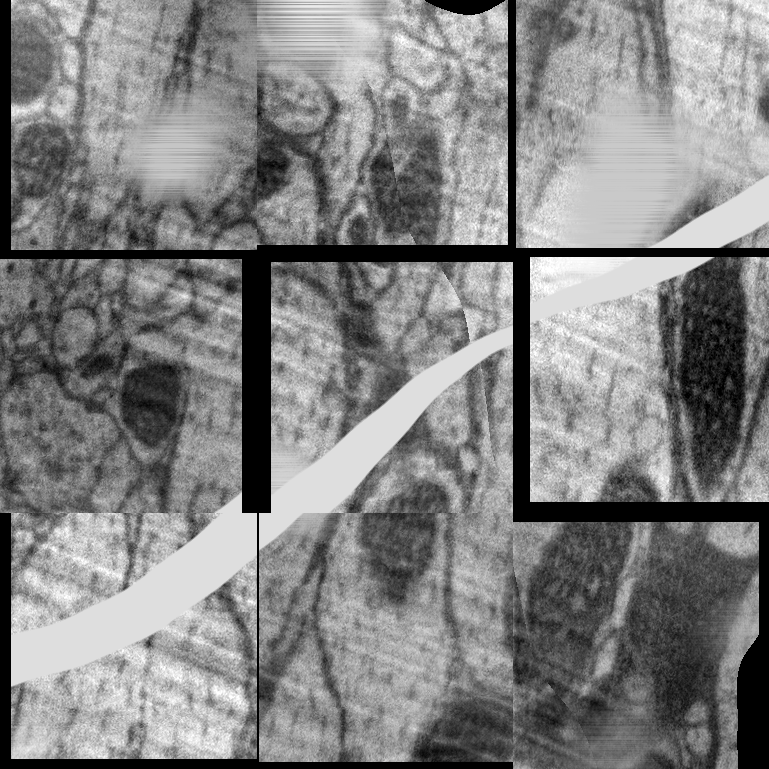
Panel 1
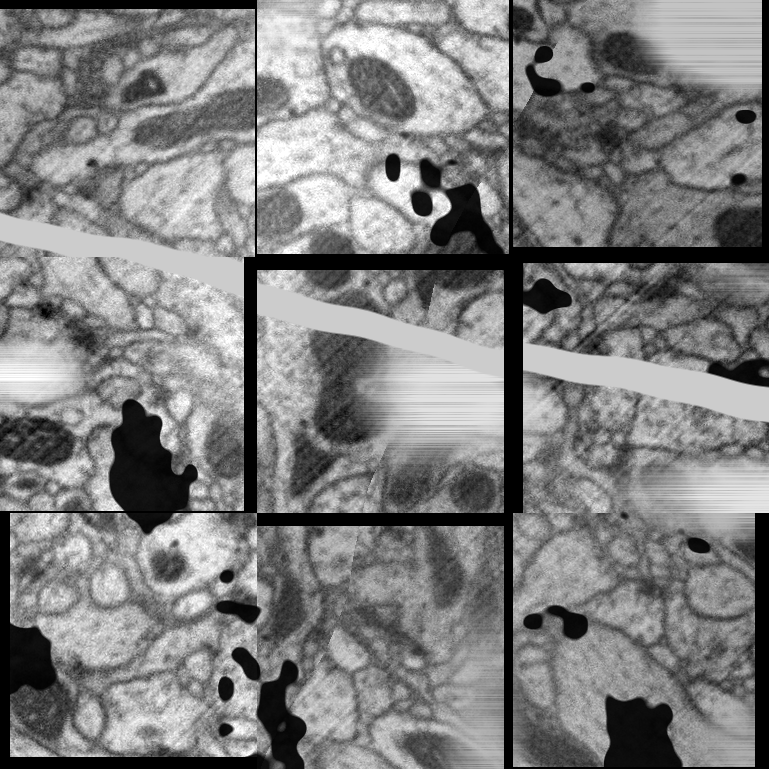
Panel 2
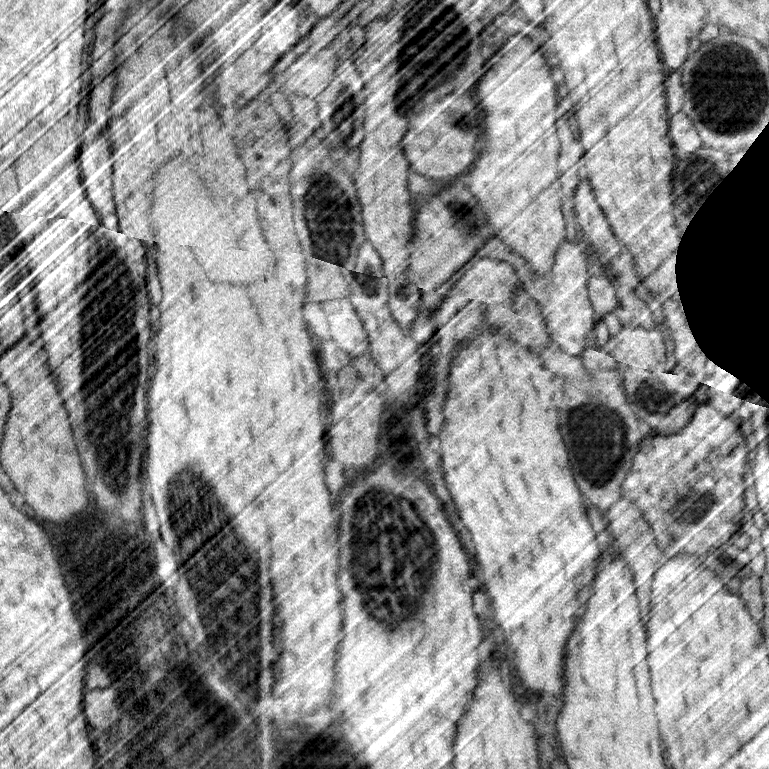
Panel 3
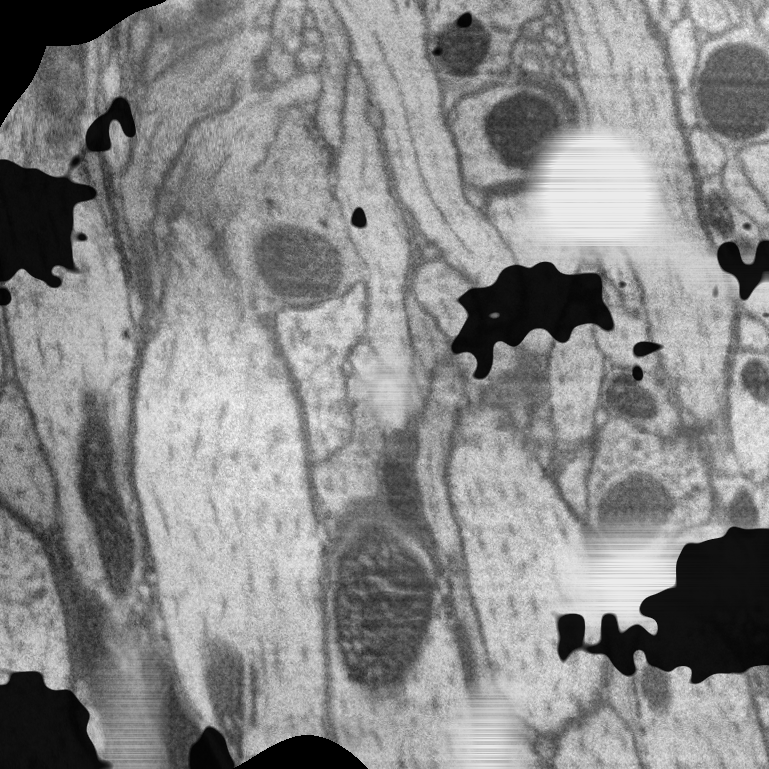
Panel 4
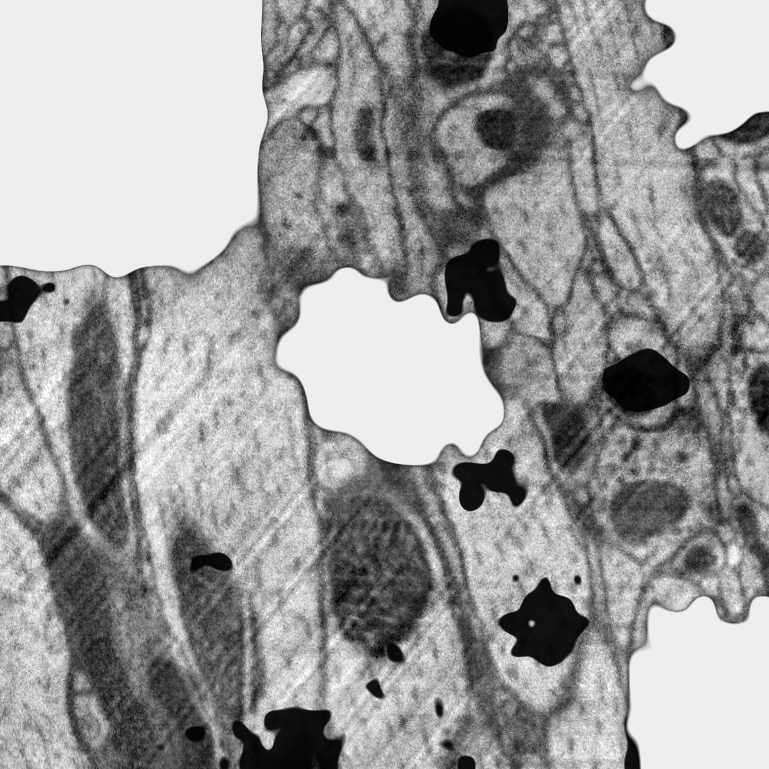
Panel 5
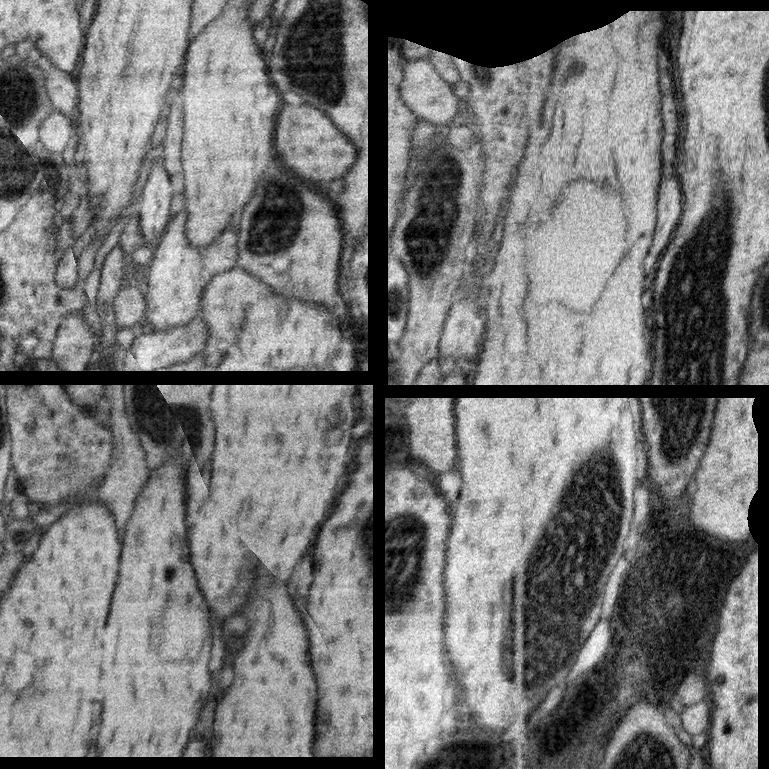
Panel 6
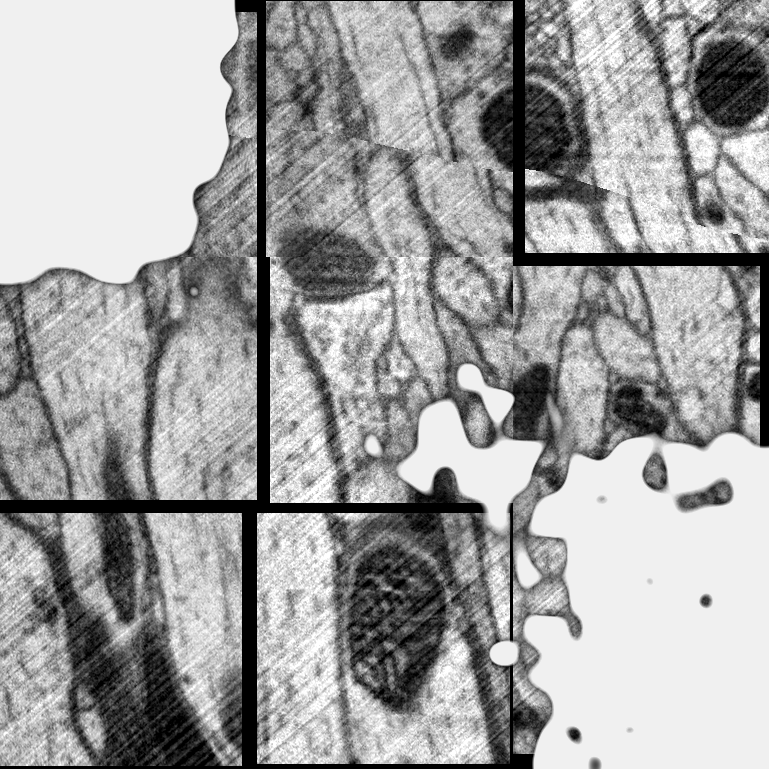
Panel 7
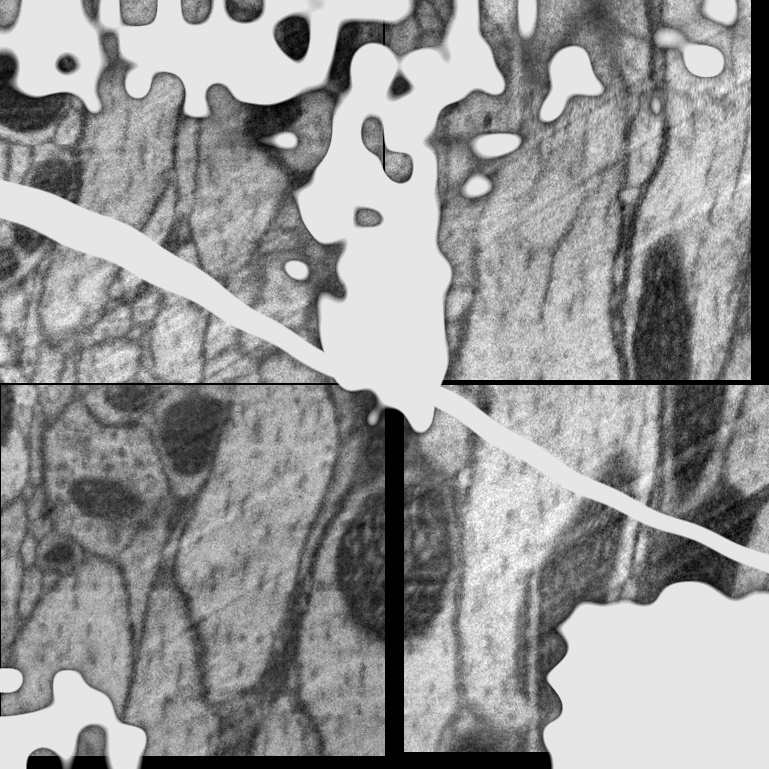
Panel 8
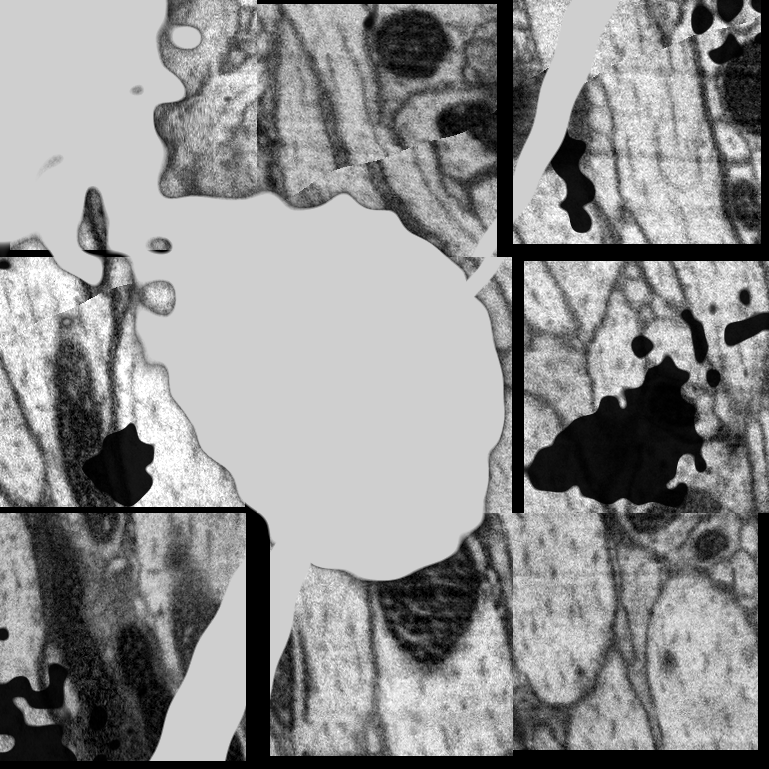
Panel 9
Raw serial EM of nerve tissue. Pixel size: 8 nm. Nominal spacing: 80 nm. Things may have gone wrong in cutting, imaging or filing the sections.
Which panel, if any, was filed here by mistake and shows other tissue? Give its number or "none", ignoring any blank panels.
2

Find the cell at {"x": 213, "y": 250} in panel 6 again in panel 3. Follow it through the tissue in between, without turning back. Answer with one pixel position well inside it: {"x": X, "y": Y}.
{"x": 564, "y": 299}

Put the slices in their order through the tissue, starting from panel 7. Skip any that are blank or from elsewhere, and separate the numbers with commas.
7, 4, 9, 5, 8, 3, 1, 6

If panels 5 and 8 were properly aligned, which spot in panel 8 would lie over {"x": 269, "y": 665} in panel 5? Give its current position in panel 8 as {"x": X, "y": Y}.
{"x": 510, "y": 664}

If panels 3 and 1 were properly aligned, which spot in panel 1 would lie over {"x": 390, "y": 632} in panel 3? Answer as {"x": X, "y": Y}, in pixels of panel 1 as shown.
{"x": 400, "y": 616}

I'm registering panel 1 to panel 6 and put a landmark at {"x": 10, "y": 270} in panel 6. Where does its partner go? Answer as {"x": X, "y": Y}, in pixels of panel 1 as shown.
{"x": 8, "y": 273}

